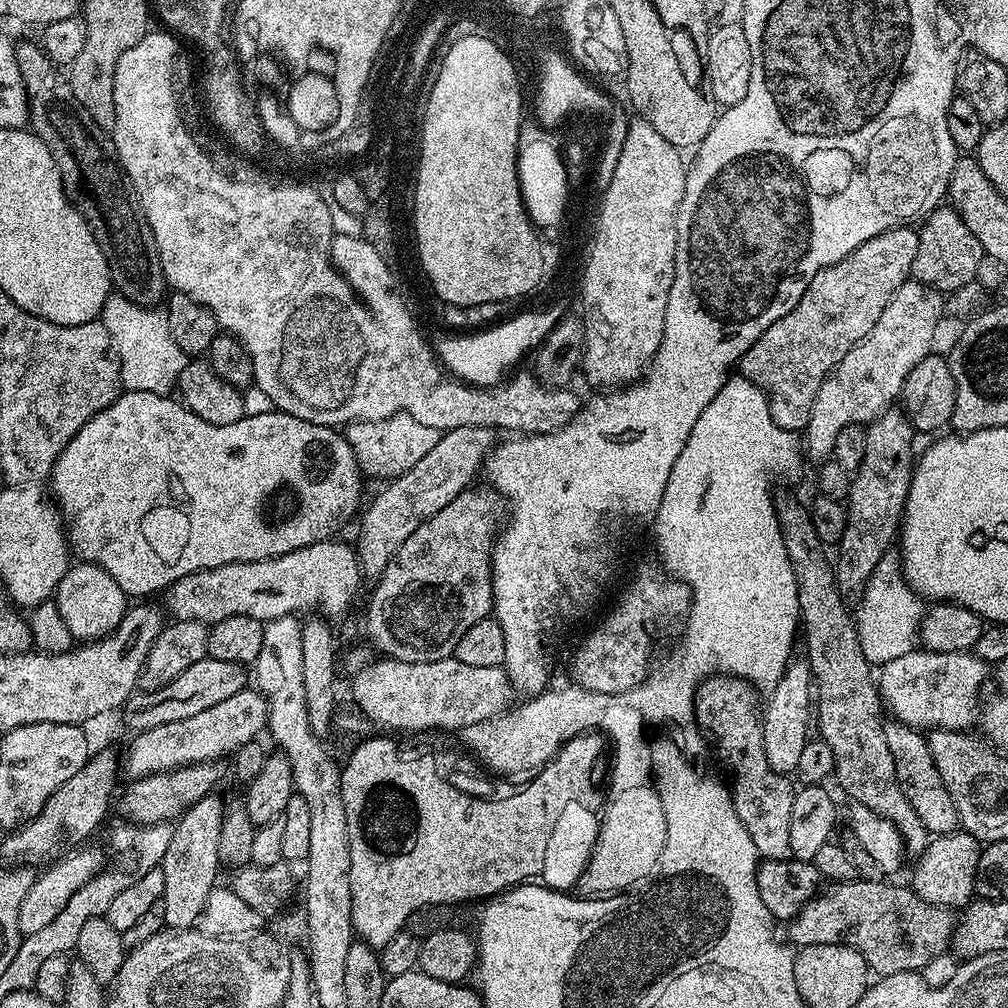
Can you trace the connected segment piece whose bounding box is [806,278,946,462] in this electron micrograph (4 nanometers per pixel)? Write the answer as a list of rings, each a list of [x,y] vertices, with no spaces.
[[[915,278],[897,290],[894,298],[886,302],[886,310],[882,310],[882,318],[878,318],[871,336],[855,344],[822,382],[806,429],[807,459],[809,456],[815,462],[827,461],[842,430],[852,424],[867,426],[893,407],[895,400],[892,399],[903,393],[910,370],[933,351],[936,327],[945,312],[945,297]]]

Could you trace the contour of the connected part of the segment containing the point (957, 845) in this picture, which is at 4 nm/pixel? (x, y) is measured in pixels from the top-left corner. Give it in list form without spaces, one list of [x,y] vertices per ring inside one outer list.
[[[963,830],[947,832],[944,836],[936,836],[929,839],[928,848],[919,853],[916,869],[912,872],[912,881],[910,887],[912,891],[917,892],[923,900],[930,902],[934,906],[942,906],[953,910],[963,910],[972,903],[976,890],[976,871],[980,861],[982,851],[981,841],[975,840],[974,837]]]

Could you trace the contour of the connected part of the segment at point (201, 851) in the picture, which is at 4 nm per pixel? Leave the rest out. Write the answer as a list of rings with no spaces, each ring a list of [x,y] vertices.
[[[209,794],[190,805],[175,821],[172,837],[166,846],[166,854],[162,861],[164,870],[164,902],[166,906],[165,925],[169,929],[191,929],[200,919],[210,890],[217,887],[216,868],[219,869],[221,867],[220,855],[218,854],[218,830],[222,828],[223,817],[224,800],[221,797],[216,797],[216,794]]]

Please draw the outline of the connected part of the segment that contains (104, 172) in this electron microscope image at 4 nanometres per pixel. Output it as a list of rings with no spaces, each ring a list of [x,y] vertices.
[[[17,43],[15,52],[18,70],[22,72],[22,82],[26,86],[28,95],[28,118],[31,131],[40,136],[42,142],[46,142],[46,150],[50,150],[58,166],[64,193],[68,195],[68,200],[76,206],[82,218],[90,226],[108,263],[108,273],[112,279],[113,289],[119,295],[130,298],[135,304],[159,305],[165,299],[166,285],[159,259],[155,251],[150,250],[152,231],[146,222],[144,211],[140,208],[140,202],[132,190],[132,183],[128,181],[128,176],[120,164],[111,135],[103,132],[94,122],[94,118],[90,118],[90,114],[82,110],[82,106],[74,98],[74,90],[68,84],[67,75],[48,57],[43,47],[37,43],[36,45]]]

